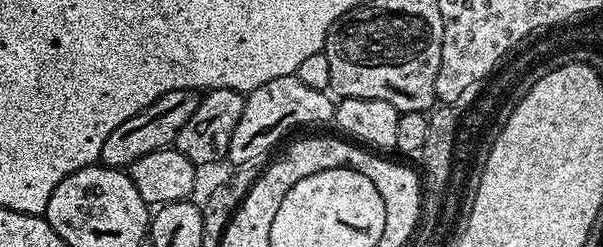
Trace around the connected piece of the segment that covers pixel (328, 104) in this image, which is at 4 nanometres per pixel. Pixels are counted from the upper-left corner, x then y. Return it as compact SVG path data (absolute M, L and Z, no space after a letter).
M295 74L277 77L277 81L265 81L265 85L253 89L244 98L241 121L237 121L237 129L233 129L227 159L235 165L259 163L262 155L270 156L292 134L290 131L294 127L307 127L310 123L330 124L335 118L335 104L336 100L327 91L301 85Z

